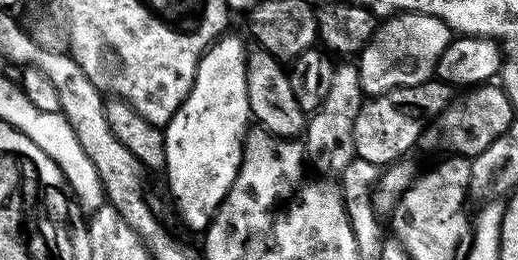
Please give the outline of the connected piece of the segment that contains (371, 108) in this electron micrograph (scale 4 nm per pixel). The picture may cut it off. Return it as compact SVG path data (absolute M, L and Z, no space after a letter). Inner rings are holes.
M428 80L412 86L398 86L389 92L370 95L353 120L354 157L386 168L399 155L419 146L423 131L438 119L439 113L452 101L452 87L438 80Z

